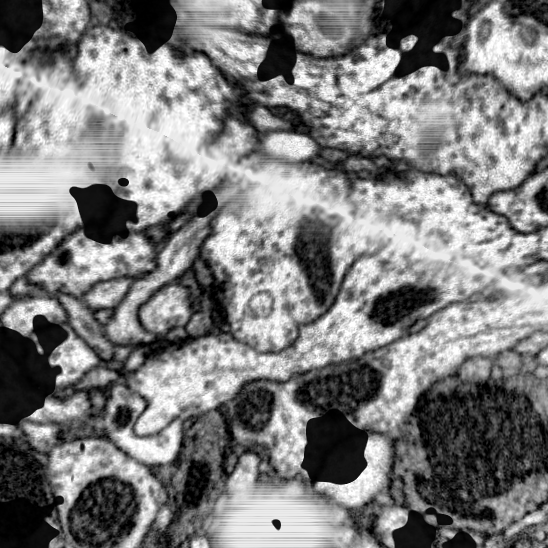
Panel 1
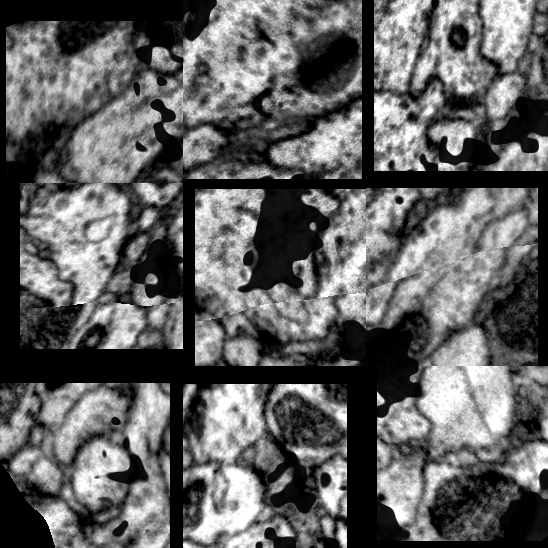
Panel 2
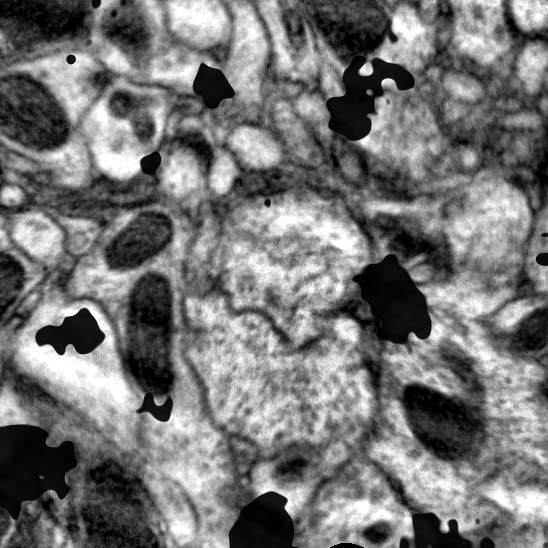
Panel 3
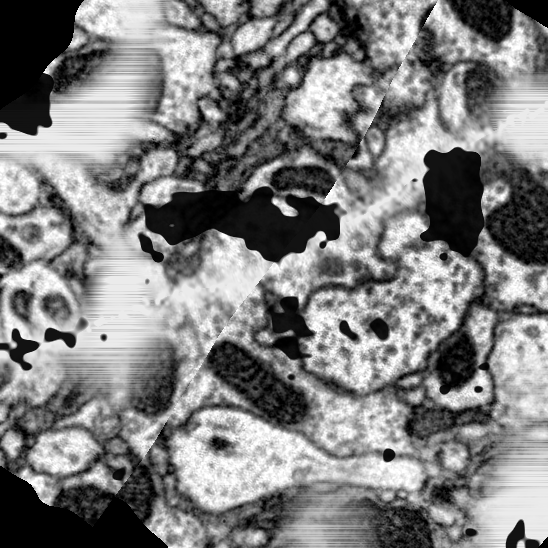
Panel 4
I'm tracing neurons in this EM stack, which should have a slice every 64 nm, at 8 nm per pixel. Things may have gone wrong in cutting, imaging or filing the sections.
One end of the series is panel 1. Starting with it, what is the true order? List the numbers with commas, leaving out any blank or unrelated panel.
1, 2, 3, 4

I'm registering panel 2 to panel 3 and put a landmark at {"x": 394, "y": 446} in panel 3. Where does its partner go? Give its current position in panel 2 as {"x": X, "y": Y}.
{"x": 386, "y": 75}

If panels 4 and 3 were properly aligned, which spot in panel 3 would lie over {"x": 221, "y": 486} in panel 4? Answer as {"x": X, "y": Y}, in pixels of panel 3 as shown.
{"x": 40, "y": 363}

